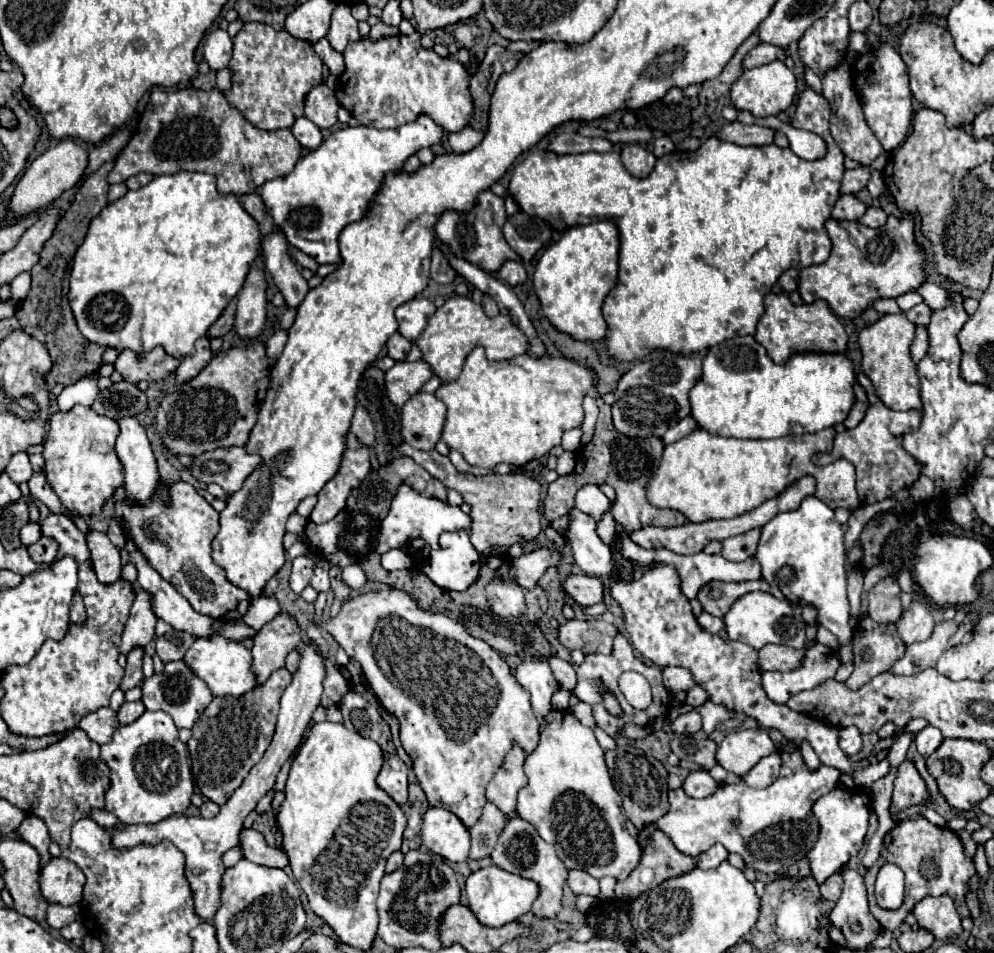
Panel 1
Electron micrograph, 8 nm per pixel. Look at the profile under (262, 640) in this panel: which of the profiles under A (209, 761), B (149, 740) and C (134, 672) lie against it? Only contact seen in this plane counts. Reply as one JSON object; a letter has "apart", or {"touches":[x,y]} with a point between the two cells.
{"A":{"touches":[270,675]},"B":"apart","C":"apart"}

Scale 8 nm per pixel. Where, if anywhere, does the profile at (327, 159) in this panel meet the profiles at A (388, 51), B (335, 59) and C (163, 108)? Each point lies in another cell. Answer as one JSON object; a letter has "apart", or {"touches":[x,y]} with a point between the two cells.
{"A":{"touches":[406,123]},"B":"apart","C":{"touches":[280,175]}}

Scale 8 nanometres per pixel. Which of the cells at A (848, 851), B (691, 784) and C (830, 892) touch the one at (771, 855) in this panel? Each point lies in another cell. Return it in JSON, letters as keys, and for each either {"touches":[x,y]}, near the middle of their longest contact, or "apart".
{"A":{"touches":[816,819]},"B":{"touches":[698,797]},"C":"apart"}

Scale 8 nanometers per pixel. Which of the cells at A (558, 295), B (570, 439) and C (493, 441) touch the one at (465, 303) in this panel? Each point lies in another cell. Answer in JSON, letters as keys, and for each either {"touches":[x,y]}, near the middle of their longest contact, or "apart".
{"A":"apart","B":"apart","C":{"touches":[485,357]}}

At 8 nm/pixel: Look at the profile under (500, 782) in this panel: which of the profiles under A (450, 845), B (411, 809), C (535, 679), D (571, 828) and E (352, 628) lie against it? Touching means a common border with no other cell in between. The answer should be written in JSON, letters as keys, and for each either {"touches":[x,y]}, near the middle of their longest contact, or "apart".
{"A":"apart","B":"apart","C":"apart","D":{"touches":[522,787]},"E":{"touches":[500,767]}}

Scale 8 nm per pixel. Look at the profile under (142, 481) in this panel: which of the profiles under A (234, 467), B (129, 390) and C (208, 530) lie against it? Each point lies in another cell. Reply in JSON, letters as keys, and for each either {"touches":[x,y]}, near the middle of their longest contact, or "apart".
{"A":"apart","B":{"touches":[126,417]},"C":{"touches":[144,503]}}

